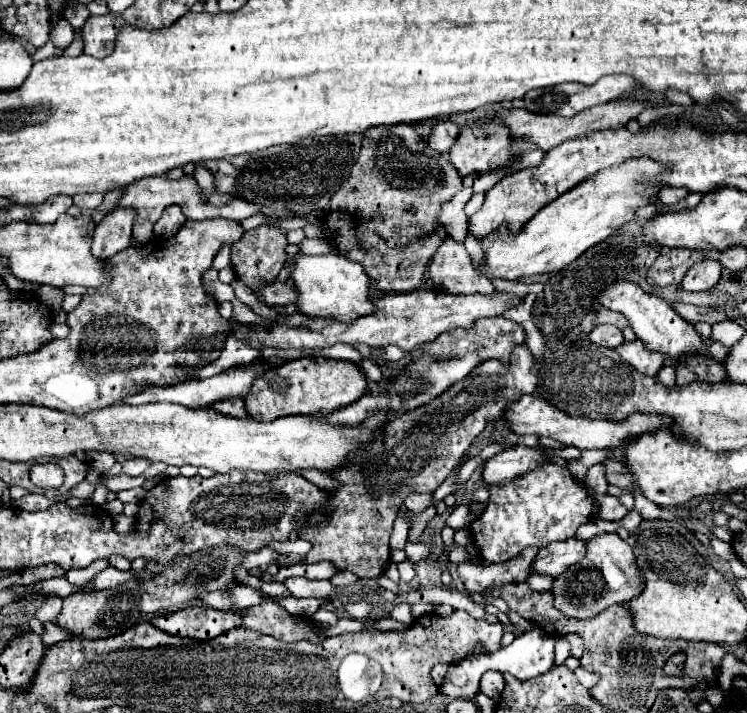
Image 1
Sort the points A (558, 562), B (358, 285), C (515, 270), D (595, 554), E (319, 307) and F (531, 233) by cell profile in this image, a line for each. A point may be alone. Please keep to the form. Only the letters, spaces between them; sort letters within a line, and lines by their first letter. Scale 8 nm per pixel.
A
B E
C F
D

